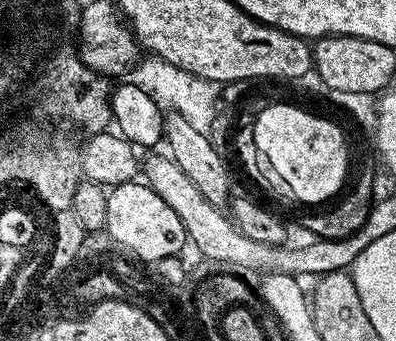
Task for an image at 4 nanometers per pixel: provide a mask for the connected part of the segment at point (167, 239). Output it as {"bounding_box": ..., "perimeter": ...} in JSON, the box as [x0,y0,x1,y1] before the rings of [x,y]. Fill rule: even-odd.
{"bounding_box":[105,181,187,264],"perimeter":[[[144,181],[119,183],[108,191],[108,195],[105,230],[119,245],[126,246],[134,259],[142,258],[148,264],[154,264],[164,257],[180,255],[181,249],[187,246],[183,220],[179,220],[179,216],[175,216],[175,212],[171,212],[171,208]]]}

